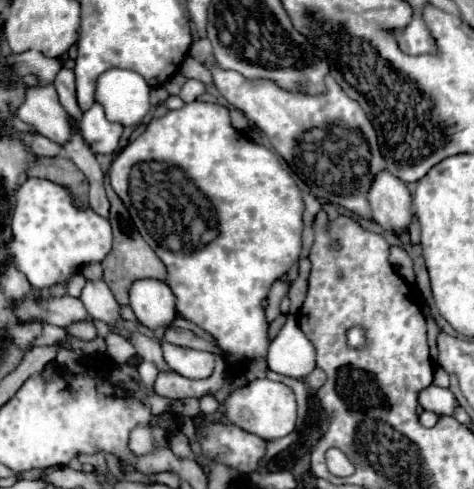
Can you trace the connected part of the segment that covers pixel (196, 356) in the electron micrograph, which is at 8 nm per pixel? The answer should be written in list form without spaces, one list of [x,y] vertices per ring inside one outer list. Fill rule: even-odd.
[[[162,342],[162,352],[170,370],[182,374],[184,378],[194,378],[194,380],[208,378],[214,370],[212,352],[182,348],[182,346],[174,346],[168,342]]]

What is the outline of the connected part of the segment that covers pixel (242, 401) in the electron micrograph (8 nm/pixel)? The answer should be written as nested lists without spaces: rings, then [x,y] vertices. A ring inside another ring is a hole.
[[[268,378],[252,380],[246,386],[230,392],[230,396],[222,402],[226,408],[226,418],[238,428],[256,434],[264,440],[274,440],[288,436],[296,426],[296,398],[294,392],[280,382],[272,382]]]

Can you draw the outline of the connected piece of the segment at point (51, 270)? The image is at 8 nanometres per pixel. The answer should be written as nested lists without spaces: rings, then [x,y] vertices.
[[[26,178],[14,192],[12,238],[6,244],[12,264],[34,288],[66,284],[88,262],[102,262],[112,248],[110,222],[90,208],[78,208],[68,188],[46,178]]]

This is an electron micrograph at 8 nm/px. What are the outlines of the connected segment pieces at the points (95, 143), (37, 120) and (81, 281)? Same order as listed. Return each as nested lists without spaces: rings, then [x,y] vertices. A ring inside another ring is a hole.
[[[98,102],[88,112],[82,114],[78,124],[84,144],[94,154],[114,154],[118,150],[118,140],[122,136],[124,126],[108,122],[104,116],[104,108]]]
[[[24,76],[20,82],[26,86],[26,98],[18,106],[16,116],[52,142],[66,144],[70,138],[68,114],[62,108],[54,86],[40,86],[36,76]]]
[[[76,274],[76,276],[66,284],[66,290],[68,290],[68,294],[70,294],[70,296],[78,298],[84,288],[84,284],[86,284],[86,278],[84,278],[82,274]]]

